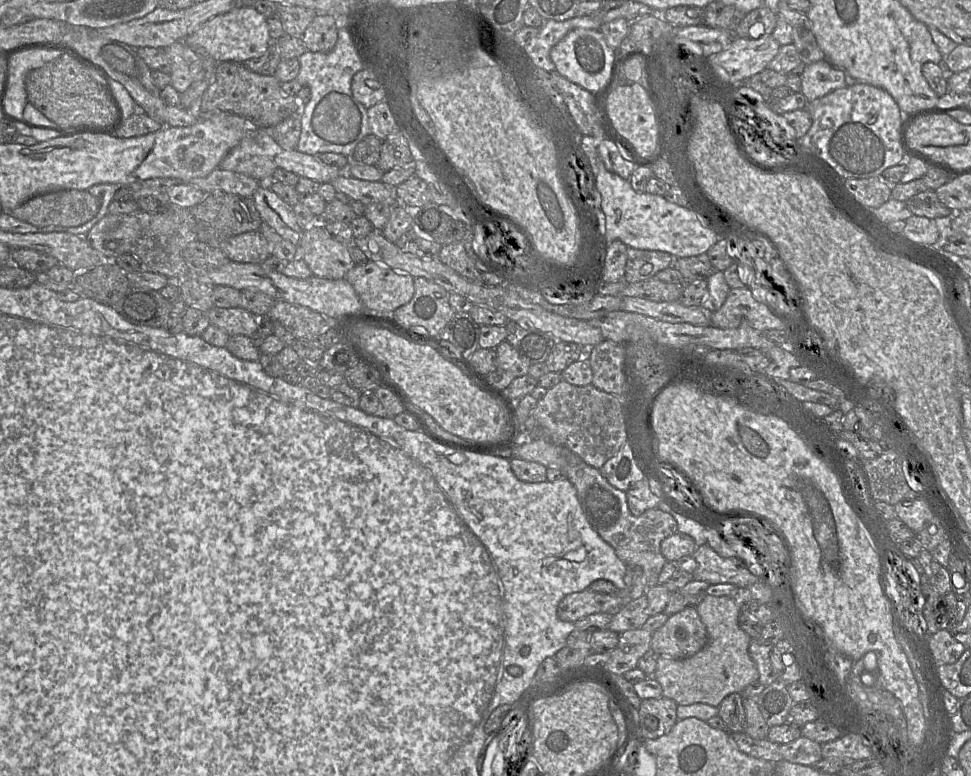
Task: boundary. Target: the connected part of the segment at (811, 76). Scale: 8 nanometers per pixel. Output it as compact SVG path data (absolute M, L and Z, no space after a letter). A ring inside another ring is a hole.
M825 59L806 65L802 75L801 92L807 101L811 102L849 83L846 72Z

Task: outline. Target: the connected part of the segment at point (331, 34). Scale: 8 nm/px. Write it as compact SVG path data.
M318 14L306 28L302 40L311 52L330 52L338 38L338 18L329 14Z

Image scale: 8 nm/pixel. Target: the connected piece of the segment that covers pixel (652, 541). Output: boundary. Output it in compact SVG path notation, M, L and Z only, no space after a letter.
M586 463L568 466L566 477L575 487L579 503L592 528L615 551L618 558L627 567L640 567L645 576L646 590L658 584L658 577L666 559L661 553L661 543L667 537L678 532L675 519L657 508L648 509L634 516L628 507L626 491L611 486L600 473Z

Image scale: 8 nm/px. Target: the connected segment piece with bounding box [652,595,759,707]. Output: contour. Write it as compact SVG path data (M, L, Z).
M705 595L696 610L708 633L707 644L701 651L686 659L657 656L652 677L661 685L662 696L679 706L703 703L719 707L725 697L732 693L741 693L759 679L756 664L749 655L752 639L739 626L741 611L732 596Z

